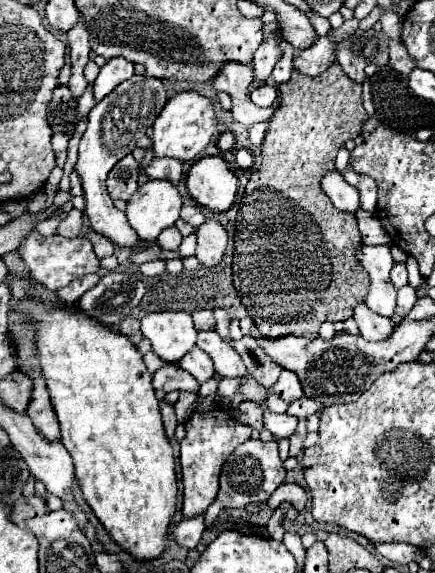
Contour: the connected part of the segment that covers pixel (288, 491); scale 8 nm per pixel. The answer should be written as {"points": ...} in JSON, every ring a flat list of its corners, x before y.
{"points":[[286,483,284,487,278,487,278,489,272,493,272,497,266,501,266,505,268,505,268,509,276,509,280,503,288,501,288,503,292,503,292,507,294,507,298,513,302,513,304,507,306,507,306,499,308,499,308,495,306,495,306,491,304,491,300,485,296,485,296,483]]}

